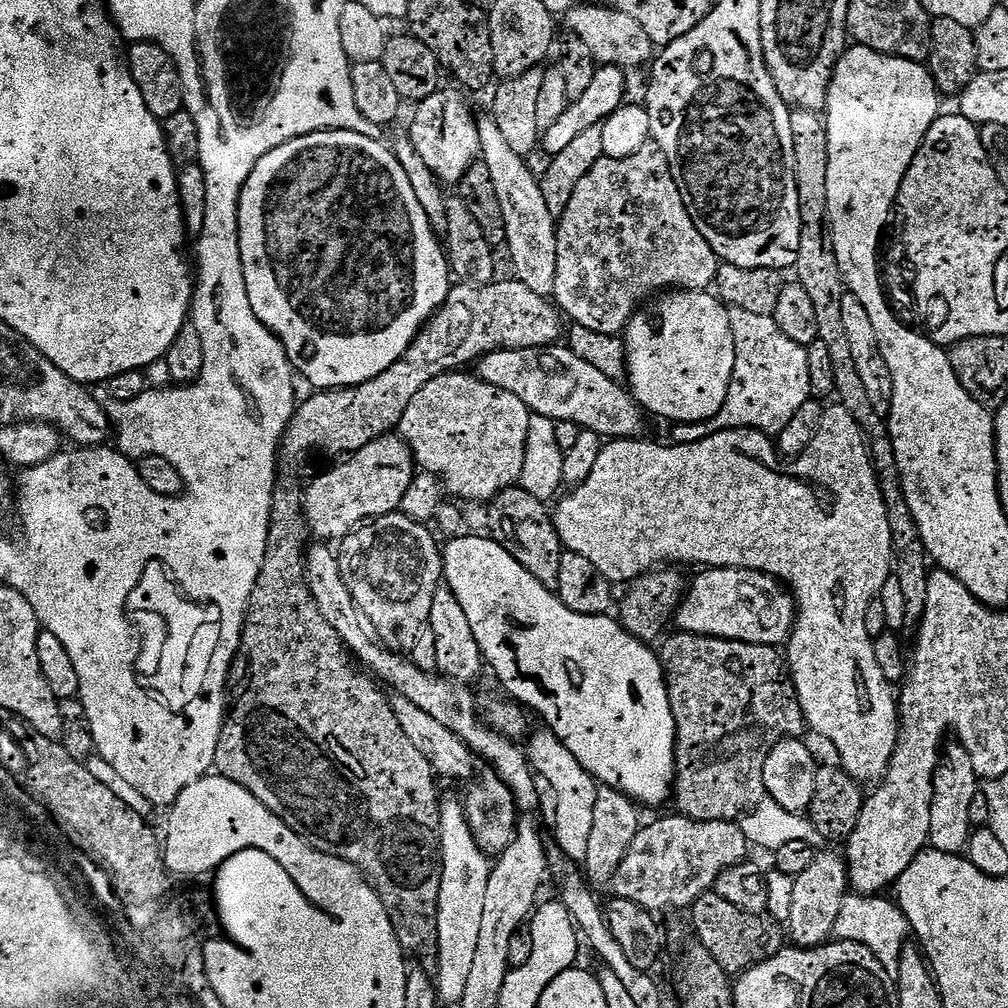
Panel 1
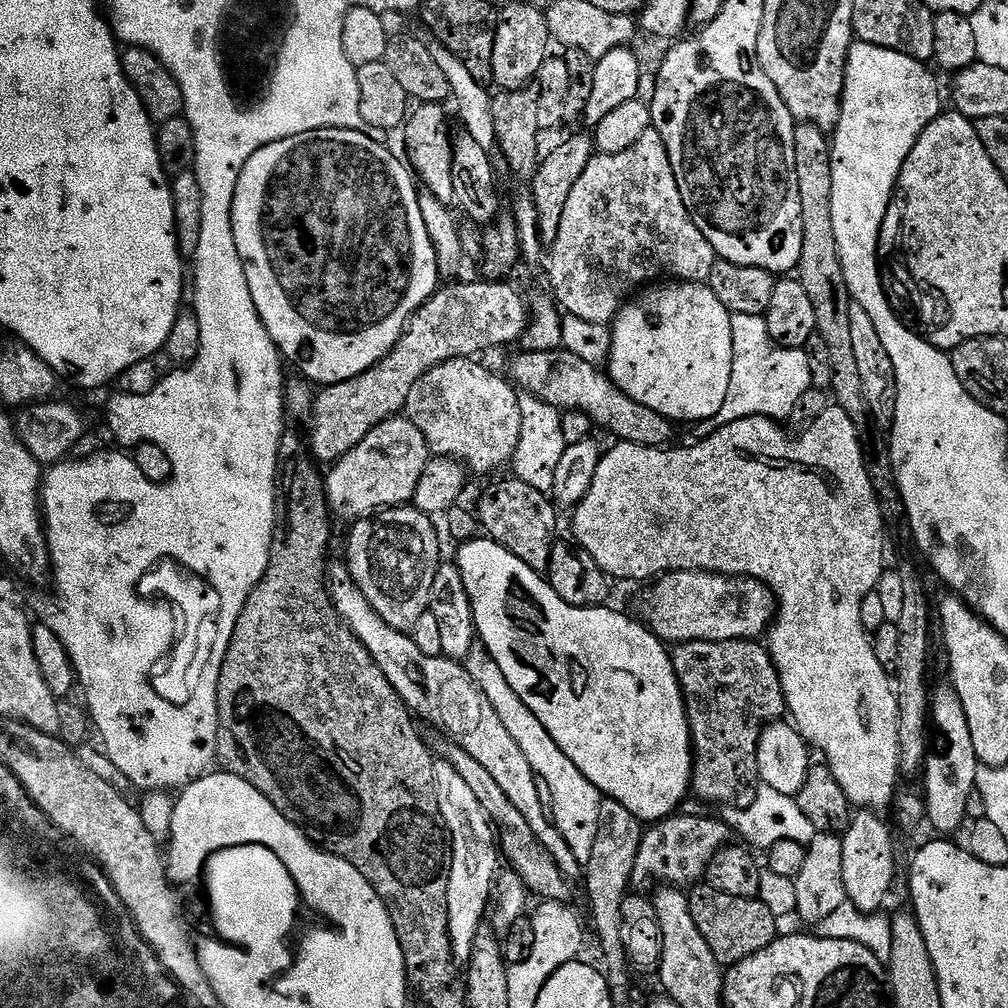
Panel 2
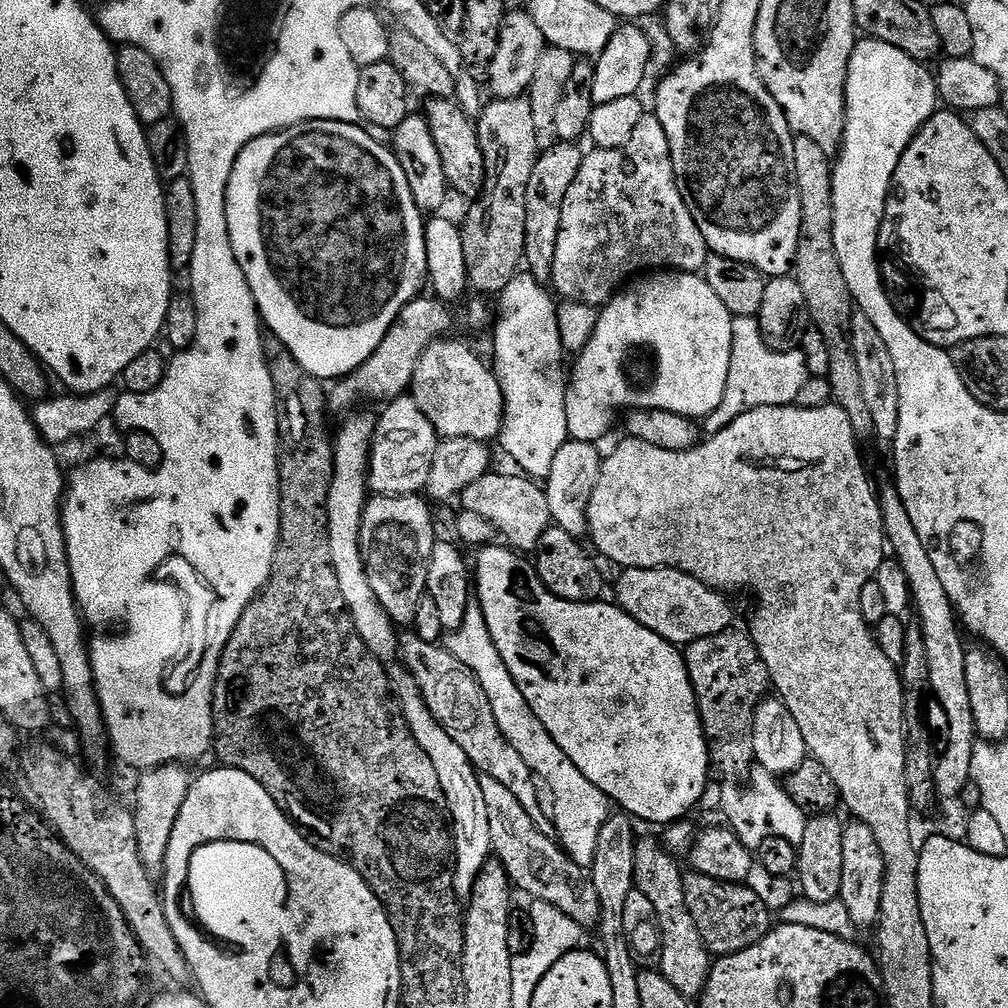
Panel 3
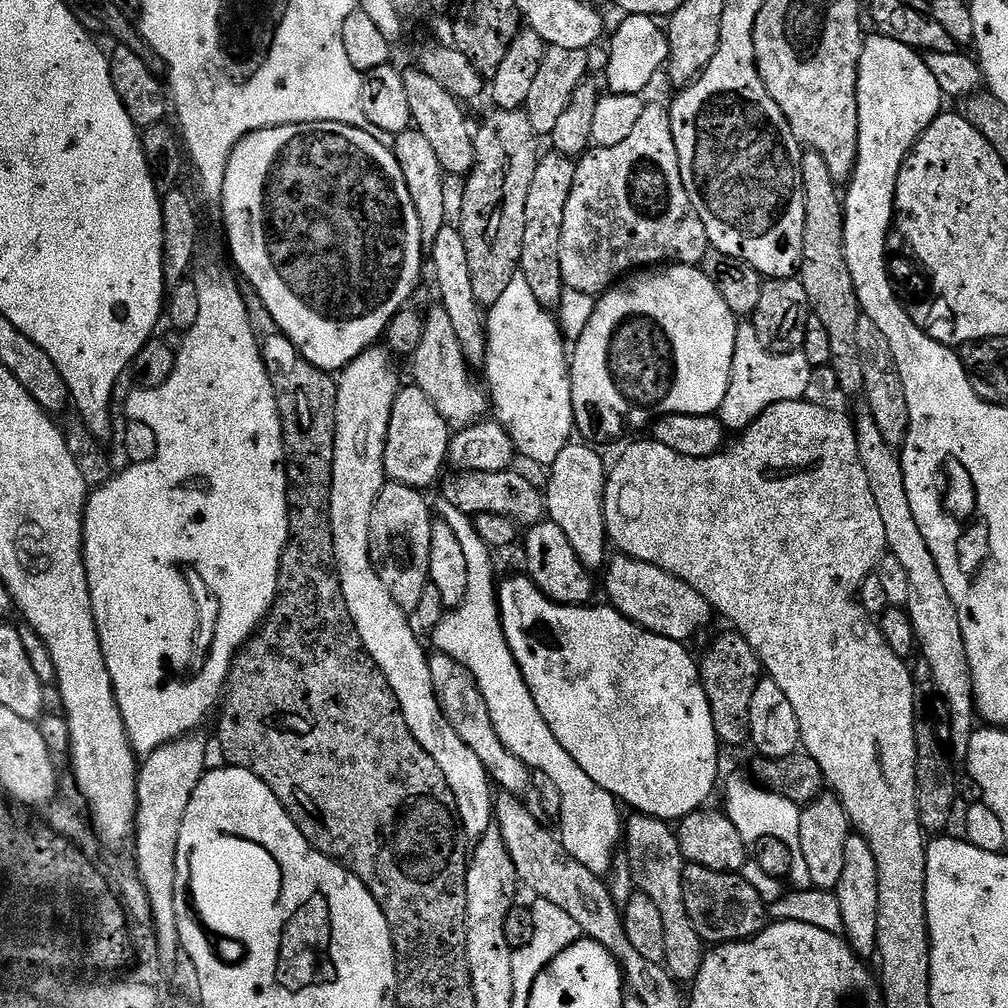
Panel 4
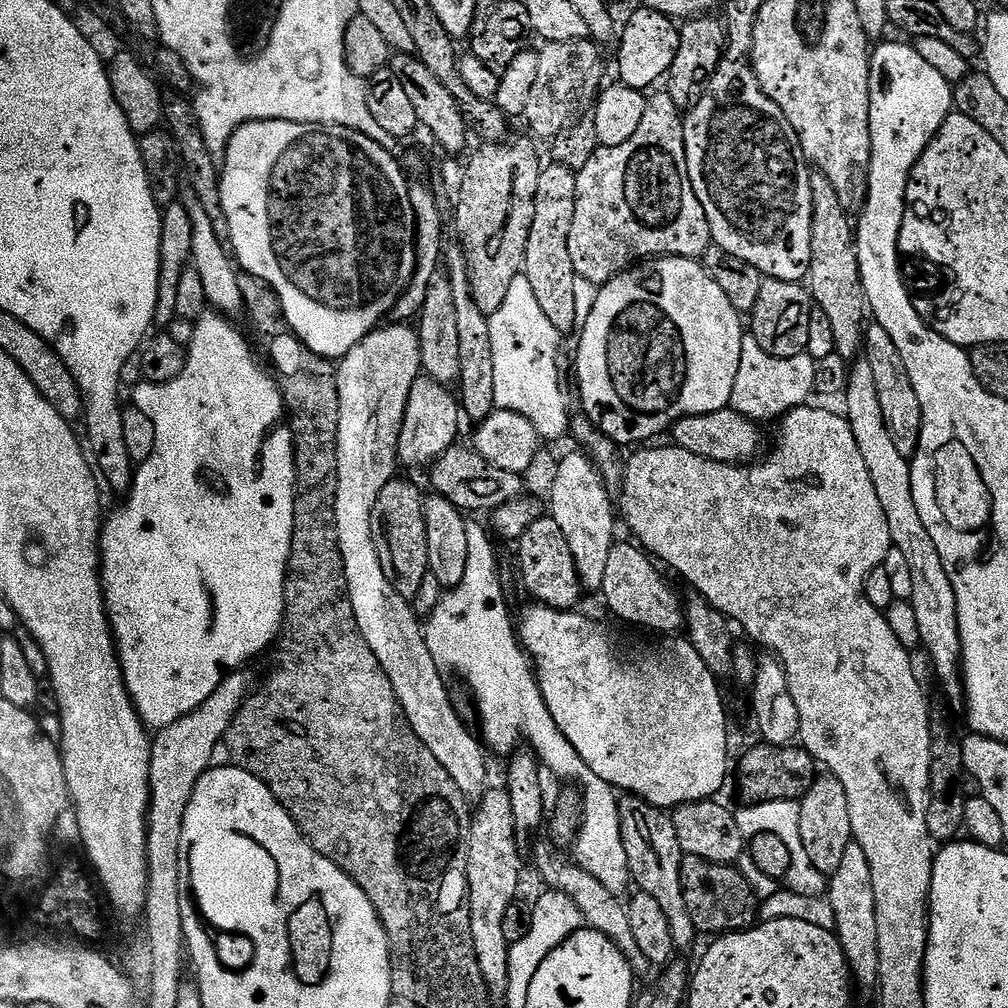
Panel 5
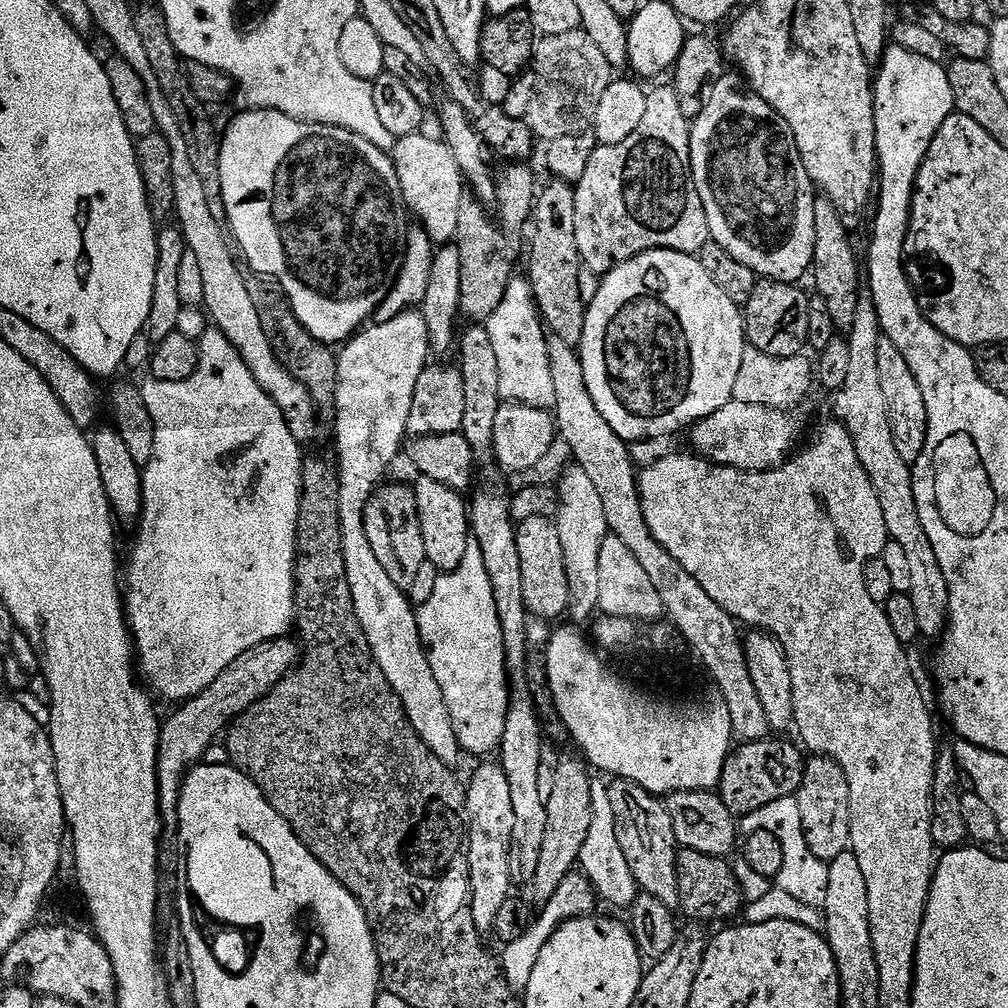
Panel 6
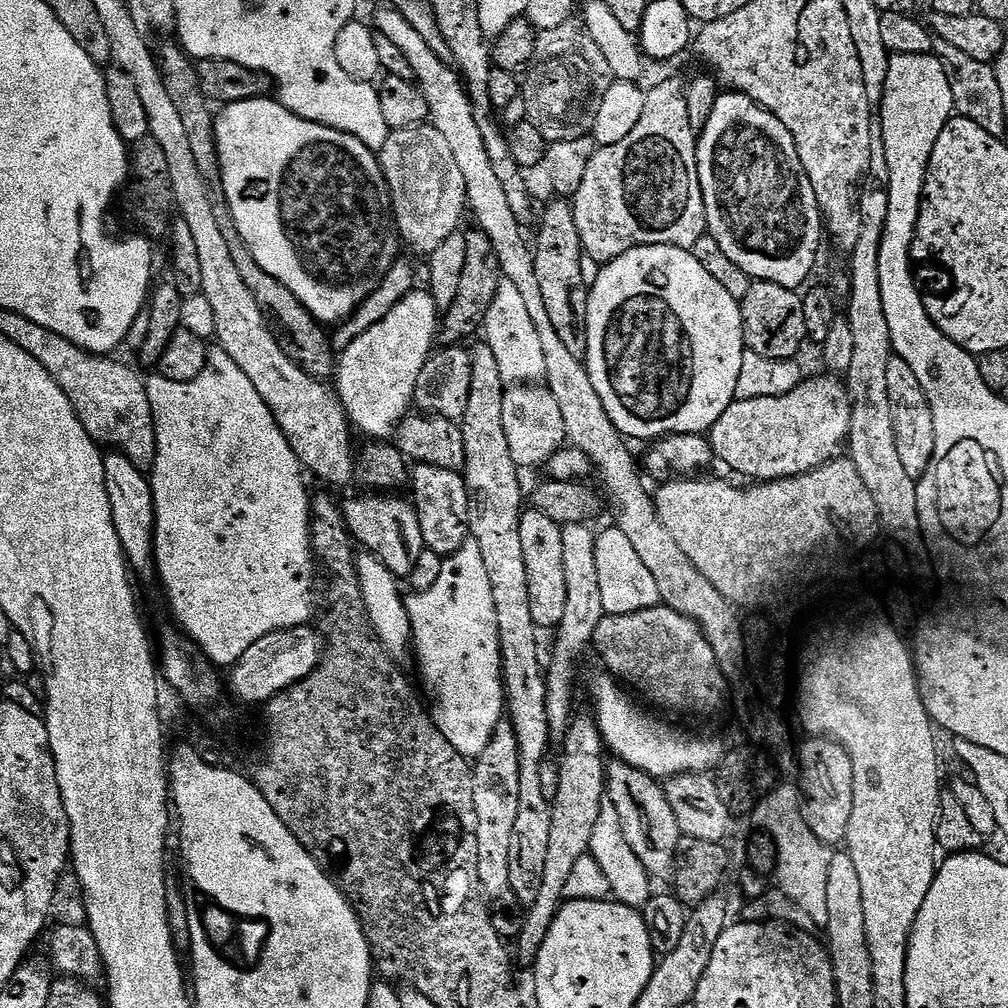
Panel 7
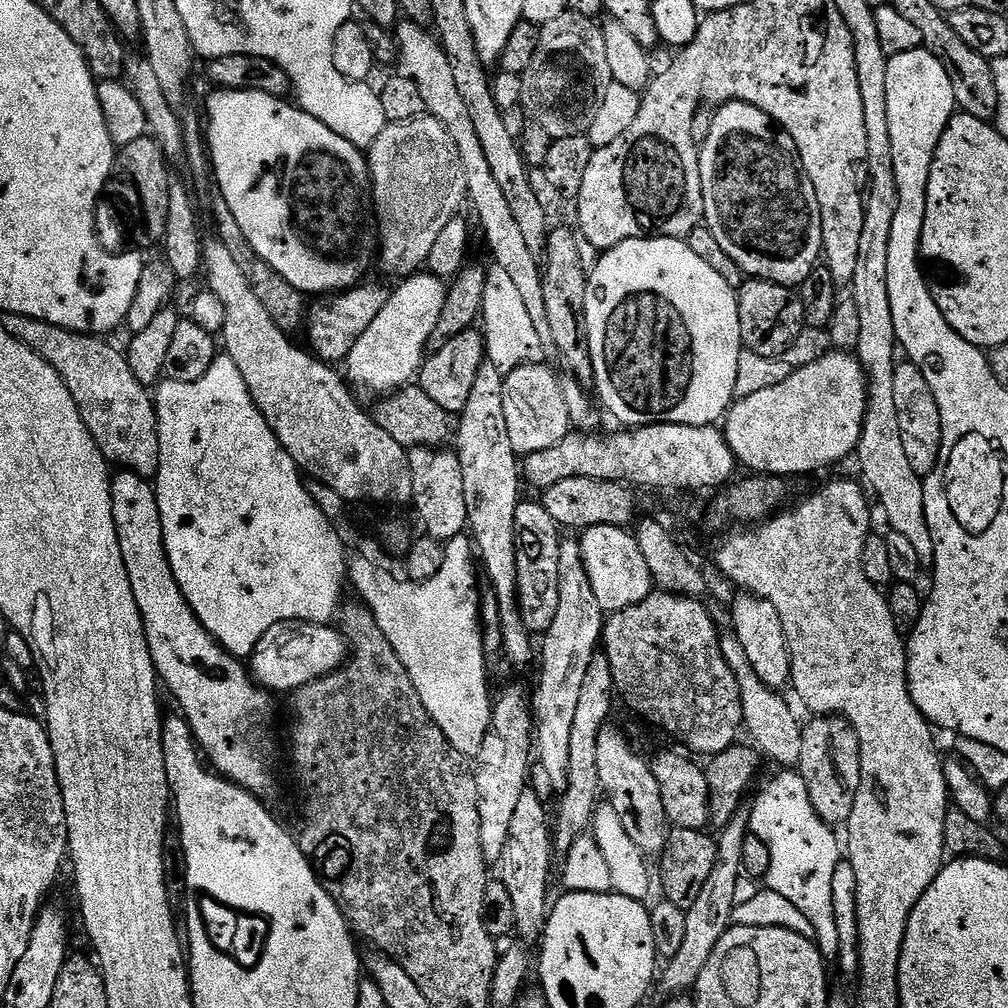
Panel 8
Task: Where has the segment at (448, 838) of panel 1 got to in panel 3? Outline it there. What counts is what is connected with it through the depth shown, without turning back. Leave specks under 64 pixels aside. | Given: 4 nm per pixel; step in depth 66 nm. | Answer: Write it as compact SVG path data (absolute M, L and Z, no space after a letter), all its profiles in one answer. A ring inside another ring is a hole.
M403 667L392 668L390 679L398 693L400 708L404 711L406 722L410 726L410 734L426 750L430 762L434 762L434 770L438 770L438 782L442 782L444 797L448 803L448 815L454 829L454 855L456 857L456 895L461 898L471 897L476 880L480 877L480 871L489 863L493 855L492 839L490 838L490 813L486 810L486 798L482 796L480 776L476 767L466 758L466 750L442 730L442 726L434 714L430 712L424 696L420 693L420 686L416 682L411 671Z

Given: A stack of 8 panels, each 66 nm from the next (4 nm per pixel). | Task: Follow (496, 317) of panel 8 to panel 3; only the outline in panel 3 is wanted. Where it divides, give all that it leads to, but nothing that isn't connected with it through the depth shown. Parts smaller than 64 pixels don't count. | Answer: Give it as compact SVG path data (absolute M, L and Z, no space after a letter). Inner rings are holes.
M524 270L517 274L506 286L506 290L499 297L498 303L504 313L496 324L496 364L494 371L496 380L504 394L504 427L498 437L499 443L504 443L508 456L517 464L523 475L537 481L547 481L550 470L554 466L554 458L558 450L568 443L566 380L560 377L556 367L560 359L566 356L562 338L559 332L559 318L557 316L557 301L552 301L553 293L547 292L545 285L532 275L531 271Z

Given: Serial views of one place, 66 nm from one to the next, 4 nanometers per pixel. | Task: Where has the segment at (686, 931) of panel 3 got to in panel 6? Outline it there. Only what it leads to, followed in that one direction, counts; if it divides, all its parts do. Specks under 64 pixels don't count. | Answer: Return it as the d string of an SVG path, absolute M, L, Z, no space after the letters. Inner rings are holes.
M616 778L611 783L607 785L607 790L610 806L614 810L618 846L622 846L626 862L630 862L637 889L645 896L658 898L658 902L662 902L667 908L679 909L680 891L676 873L678 845L674 838L674 822L670 822L667 803L629 780Z

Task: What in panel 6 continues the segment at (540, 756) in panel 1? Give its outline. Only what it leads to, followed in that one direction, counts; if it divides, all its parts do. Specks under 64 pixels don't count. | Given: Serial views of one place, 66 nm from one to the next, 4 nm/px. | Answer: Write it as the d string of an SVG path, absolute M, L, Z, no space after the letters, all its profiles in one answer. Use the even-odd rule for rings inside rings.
M475 542L466 546L462 566L453 572L437 575L434 594L430 594L430 598L416 608L416 621L424 653L430 662L430 670L434 670L434 678L438 678L438 686L442 686L442 698L446 702L446 710L450 712L454 734L458 736L461 749L476 756L495 753L506 726L510 681L508 669L504 667L502 626L498 622L498 606L494 606L494 589L490 586L490 577L486 575L482 550ZM600 782L592 785L592 821L590 834L586 834L586 846L582 846L579 867L587 876L595 889L595 895L613 904L616 908L631 909L637 898L636 879L630 870L630 862L626 862L626 854L622 854L622 846L618 846L618 834L614 822L614 810L610 806L607 787Z

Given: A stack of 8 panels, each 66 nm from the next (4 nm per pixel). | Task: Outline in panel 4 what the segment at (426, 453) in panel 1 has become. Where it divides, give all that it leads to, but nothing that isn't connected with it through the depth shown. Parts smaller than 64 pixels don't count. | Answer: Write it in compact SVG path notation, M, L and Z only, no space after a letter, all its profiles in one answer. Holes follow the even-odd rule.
M434 306L424 316L424 333L420 345L411 353L412 376L415 387L420 388L430 402L452 426L467 426L483 421L490 412L490 396L483 387L476 385L473 369L469 368L462 352L462 342L450 322L450 314L441 306Z

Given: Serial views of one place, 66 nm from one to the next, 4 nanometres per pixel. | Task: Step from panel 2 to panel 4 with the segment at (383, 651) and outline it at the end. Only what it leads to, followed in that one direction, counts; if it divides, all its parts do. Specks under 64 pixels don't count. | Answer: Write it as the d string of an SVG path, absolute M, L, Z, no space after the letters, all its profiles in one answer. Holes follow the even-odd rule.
M441 652L429 655L428 665L436 697L450 726L454 726L454 730L458 730L458 738L462 738L462 742L466 742L466 746L470 746L470 750L474 750L474 754L478 754L478 762L482 762L482 766L488 771L493 785L497 789L508 792L511 796L527 797L527 792L533 791L533 769L523 764L514 754L510 754L510 750L506 750L502 738L498 738L498 730L494 730L494 718L490 714L488 703L474 674L470 670L466 670L466 666L462 666L462 662Z

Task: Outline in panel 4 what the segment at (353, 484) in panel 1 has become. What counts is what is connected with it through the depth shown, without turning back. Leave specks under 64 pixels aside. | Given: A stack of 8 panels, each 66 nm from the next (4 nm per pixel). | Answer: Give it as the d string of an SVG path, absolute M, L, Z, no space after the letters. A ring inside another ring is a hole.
M401 387L400 393L396 395L386 440L385 477L397 484L428 490L439 478L440 471L446 468L449 439L450 425L442 418L434 402L430 402L430 398L418 387Z

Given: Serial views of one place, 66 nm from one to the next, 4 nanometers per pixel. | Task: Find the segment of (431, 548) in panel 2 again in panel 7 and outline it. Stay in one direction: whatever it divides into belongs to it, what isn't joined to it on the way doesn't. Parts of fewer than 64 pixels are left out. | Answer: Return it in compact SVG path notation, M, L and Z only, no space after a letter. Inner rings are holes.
M364 494L343 501L344 526L348 535L365 553L376 556L397 578L407 578L418 562L418 554L426 551L422 526L418 526L415 507L400 494ZM360 543L360 544L359 544Z

